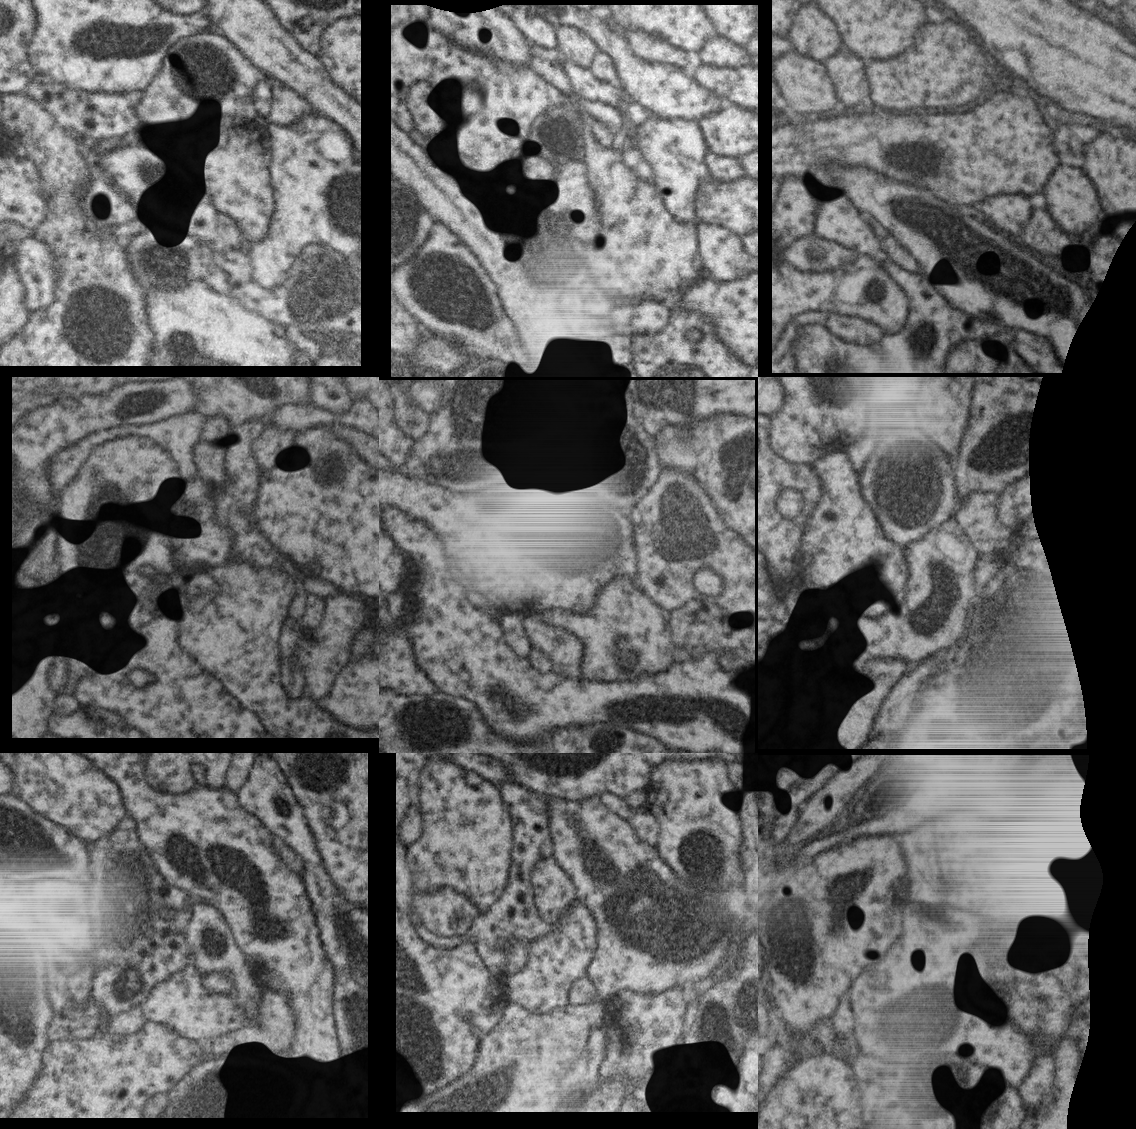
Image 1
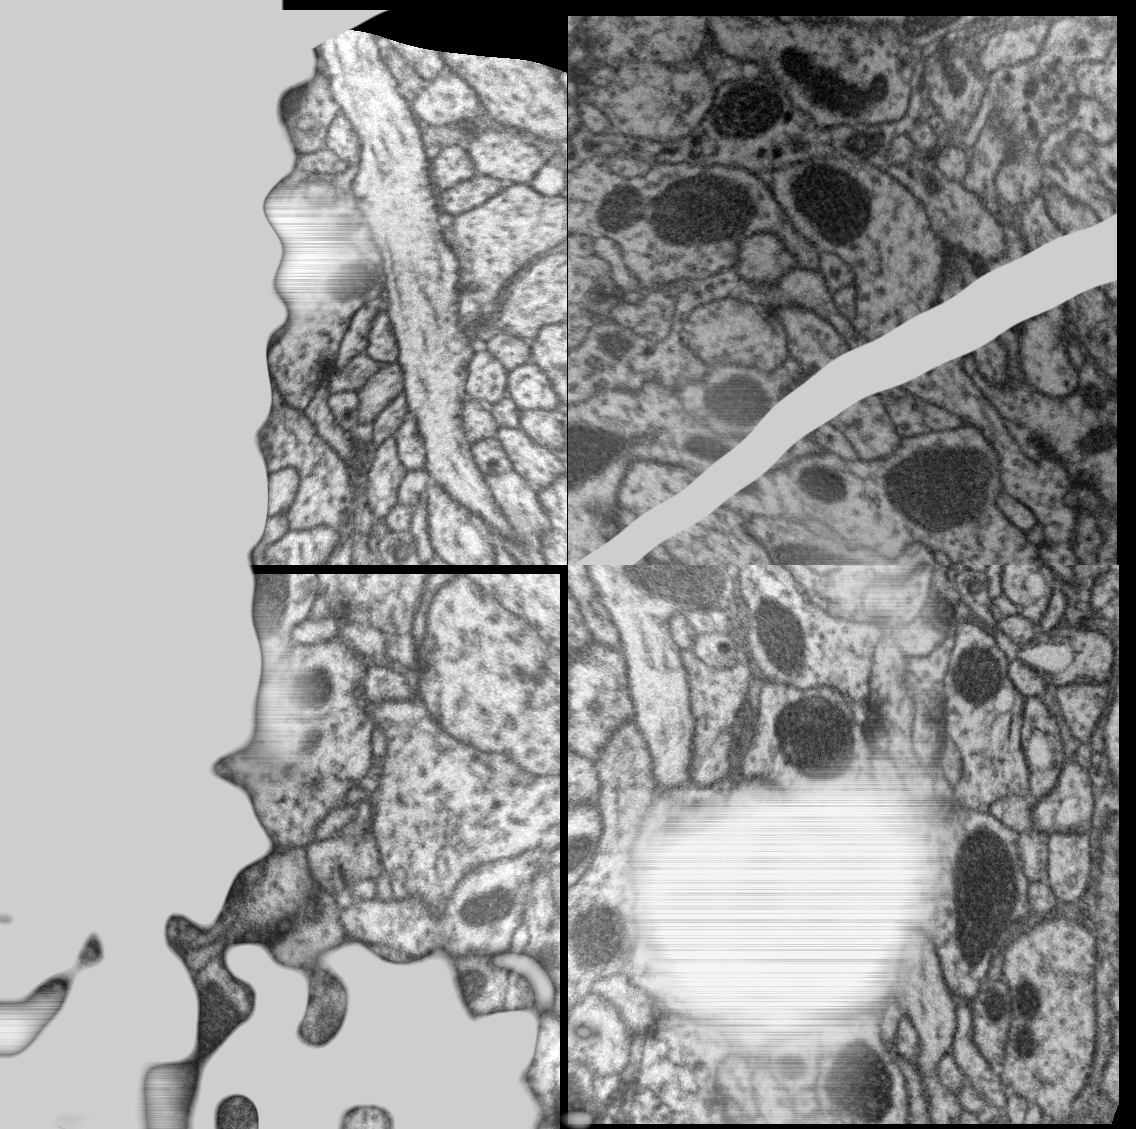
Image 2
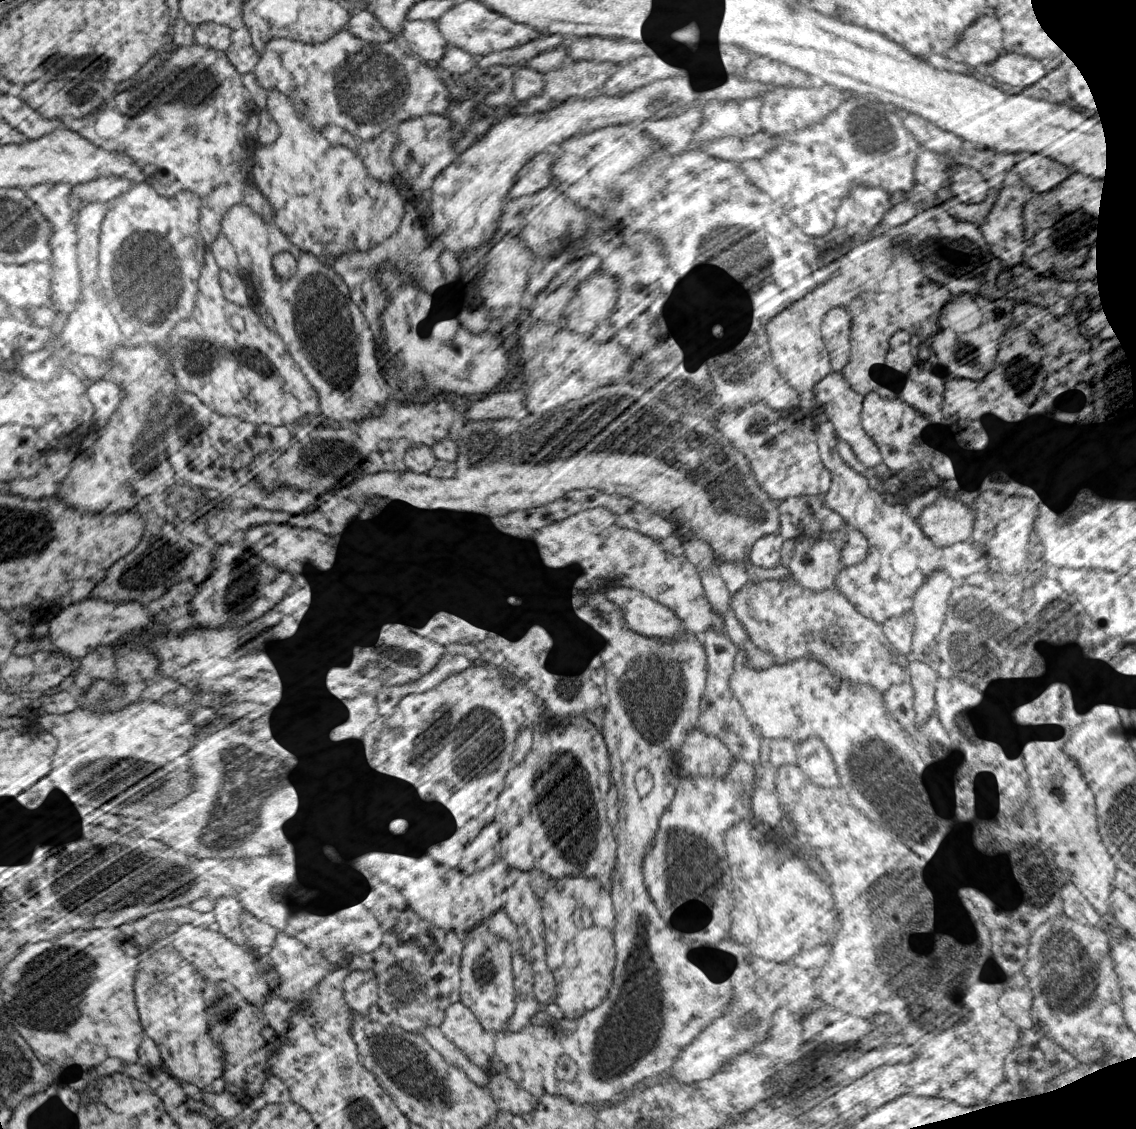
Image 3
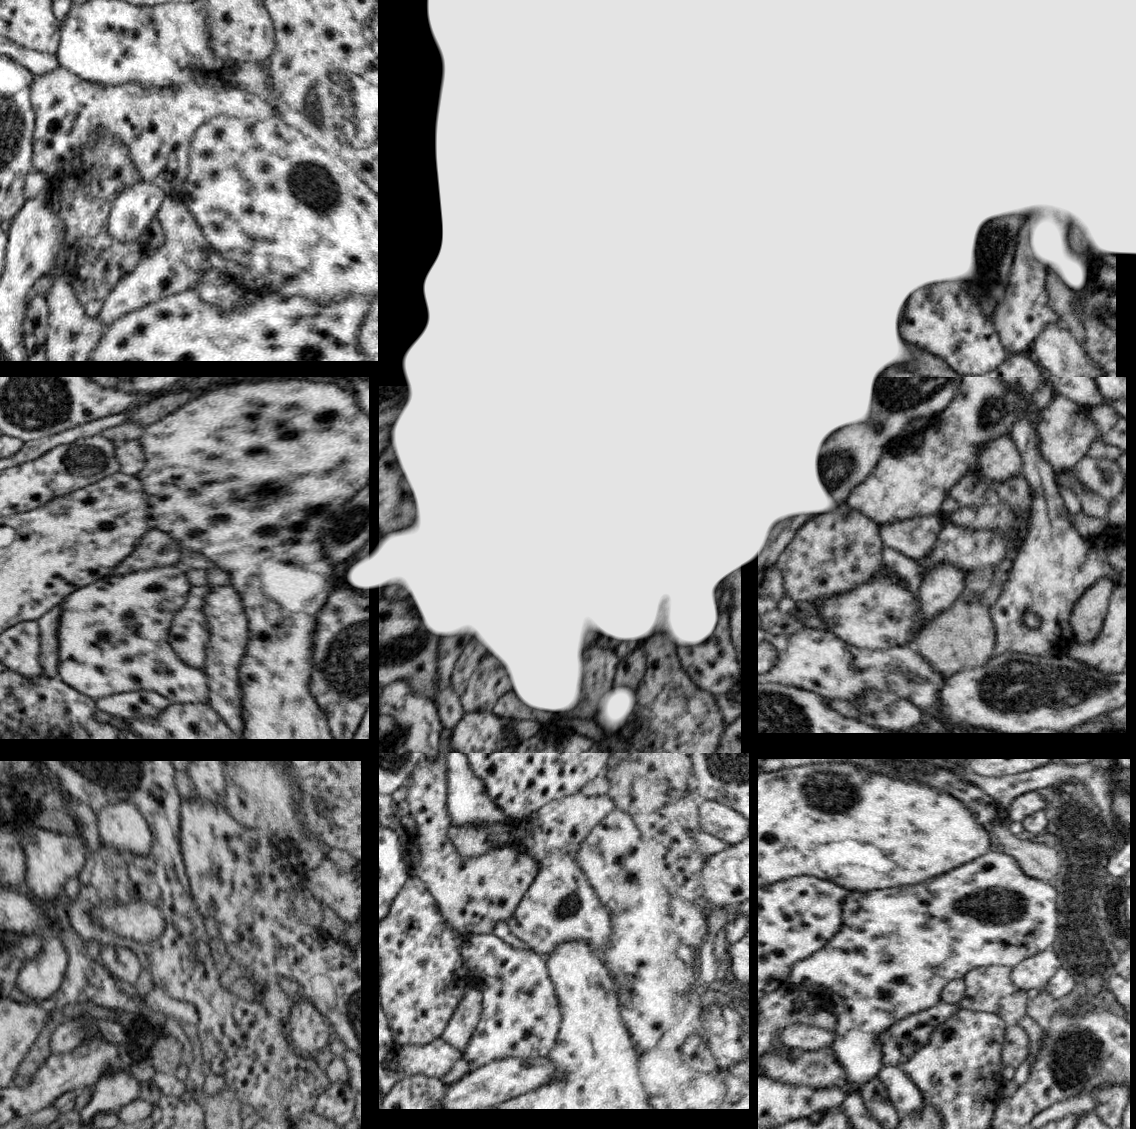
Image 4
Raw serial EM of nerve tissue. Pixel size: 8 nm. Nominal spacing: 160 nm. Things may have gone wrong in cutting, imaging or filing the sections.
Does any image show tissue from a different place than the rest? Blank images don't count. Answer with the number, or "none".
4

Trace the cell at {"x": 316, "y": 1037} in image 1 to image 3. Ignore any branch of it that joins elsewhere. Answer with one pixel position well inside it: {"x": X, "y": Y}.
{"x": 446, "y": 897}

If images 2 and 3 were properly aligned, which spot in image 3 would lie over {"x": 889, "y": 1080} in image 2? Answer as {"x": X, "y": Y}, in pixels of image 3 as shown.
{"x": 18, "y": 198}

